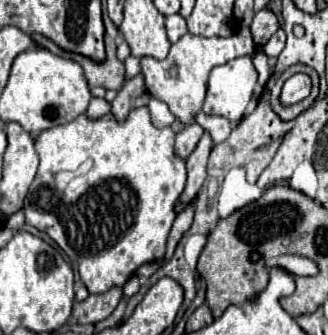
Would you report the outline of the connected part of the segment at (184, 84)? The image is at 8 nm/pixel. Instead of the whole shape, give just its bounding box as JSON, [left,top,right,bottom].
[142,29,256,125]

